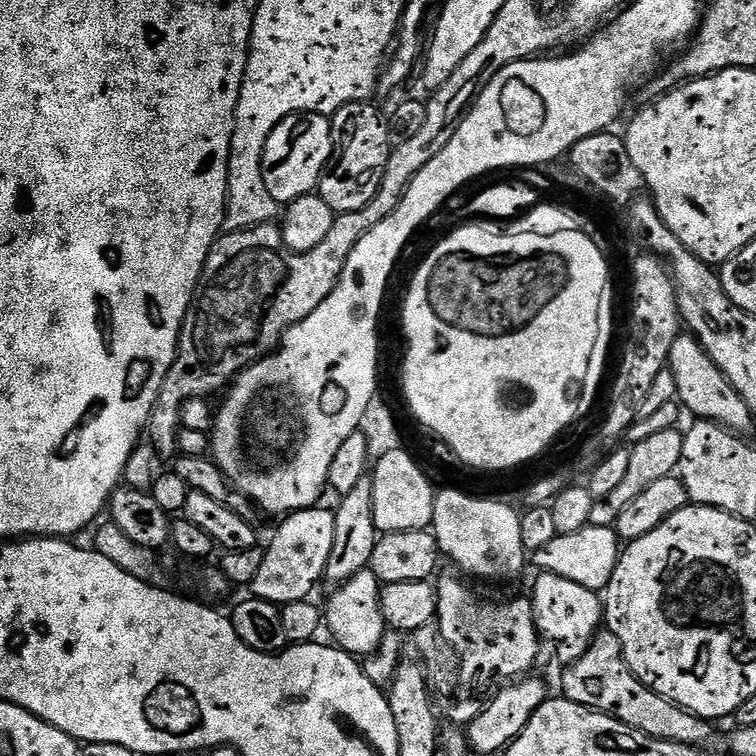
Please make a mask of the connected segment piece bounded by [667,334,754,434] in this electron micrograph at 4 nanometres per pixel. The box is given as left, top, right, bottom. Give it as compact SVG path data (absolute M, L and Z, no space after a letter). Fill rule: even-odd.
M681 334L676 337L670 354L667 367L674 374L676 394L679 403L685 409L693 412L693 417L702 420L711 420L714 424L720 424L737 434L748 434L752 428L754 413L746 406L746 402L734 390L734 386L714 366L714 362L704 352L704 347L691 334Z

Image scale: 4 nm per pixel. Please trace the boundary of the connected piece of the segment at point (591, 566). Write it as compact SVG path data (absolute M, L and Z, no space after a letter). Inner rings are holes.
M591 523L575 534L556 536L554 542L549 542L547 546L542 546L542 550L535 552L534 560L540 572L558 574L558 578L566 578L578 586L586 586L586 590L600 594L608 587L610 578L614 578L621 551L622 541L616 535L615 527Z

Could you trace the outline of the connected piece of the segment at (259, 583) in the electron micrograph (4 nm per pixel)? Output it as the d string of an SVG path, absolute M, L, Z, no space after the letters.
M324 507L303 508L301 512L293 512L279 521L280 529L266 544L262 567L250 585L251 595L255 599L283 606L313 595L311 592L315 590L316 583L324 580L326 562L334 546L336 513L331 507Z

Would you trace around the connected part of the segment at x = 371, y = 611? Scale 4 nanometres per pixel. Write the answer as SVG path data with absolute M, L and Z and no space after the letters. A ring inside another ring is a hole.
M371 570L359 572L345 584L339 585L336 592L322 608L322 620L329 632L331 643L357 658L367 658L379 652L380 643L386 635L386 625L380 605L380 579Z

